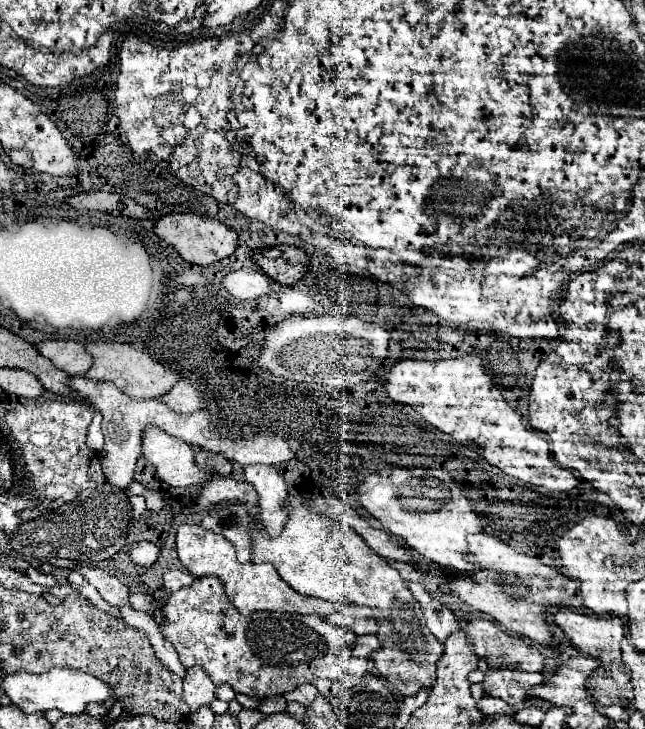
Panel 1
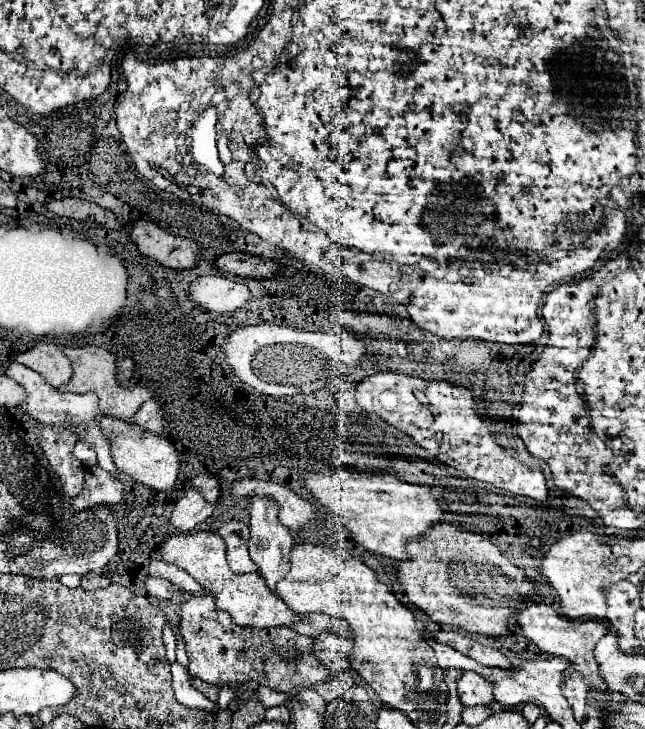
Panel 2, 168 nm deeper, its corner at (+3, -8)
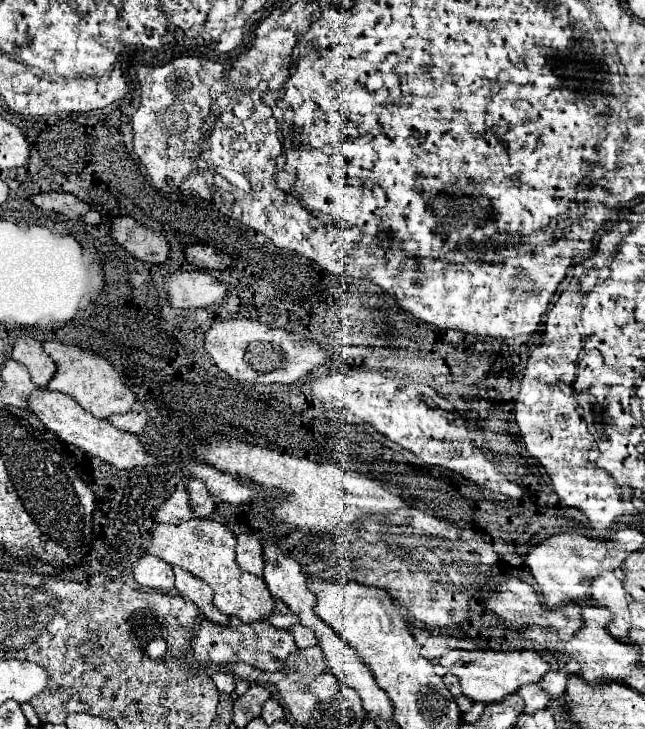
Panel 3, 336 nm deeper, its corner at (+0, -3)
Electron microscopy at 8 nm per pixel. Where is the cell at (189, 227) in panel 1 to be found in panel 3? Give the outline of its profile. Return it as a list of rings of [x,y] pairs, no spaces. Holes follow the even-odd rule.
[[[116,217],[112,221],[112,237],[120,243],[130,255],[148,261],[148,263],[164,263],[170,253],[168,239],[132,217]]]

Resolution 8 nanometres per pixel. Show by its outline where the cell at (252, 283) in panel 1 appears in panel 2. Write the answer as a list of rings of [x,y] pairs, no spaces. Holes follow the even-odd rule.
[[[205,274],[195,278],[189,288],[187,296],[193,304],[209,312],[235,312],[249,300],[249,288],[237,278],[227,274]]]

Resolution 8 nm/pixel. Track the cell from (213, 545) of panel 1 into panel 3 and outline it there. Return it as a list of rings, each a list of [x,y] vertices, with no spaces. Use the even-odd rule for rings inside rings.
[[[190,519],[180,525],[158,525],[152,533],[150,555],[168,561],[170,565],[186,567],[192,575],[206,581],[214,591],[214,605],[224,615],[234,615],[242,623],[264,621],[274,615],[274,599],[264,583],[264,579],[242,571],[234,559],[236,539],[226,525],[210,519]]]

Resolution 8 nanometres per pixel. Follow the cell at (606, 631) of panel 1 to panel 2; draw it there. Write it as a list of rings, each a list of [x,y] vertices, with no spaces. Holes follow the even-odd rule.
[[[529,604],[527,608],[519,610],[517,624],[519,624],[523,636],[529,642],[537,644],[539,650],[543,650],[547,654],[563,656],[567,660],[573,660],[575,664],[585,664],[585,666],[589,664],[591,672],[597,672],[595,658],[593,658],[593,648],[595,648],[595,642],[603,636],[603,632],[607,632],[607,628],[601,622],[593,622],[593,620],[573,622],[573,620],[567,620],[567,618],[555,614],[553,608],[547,606],[547,604]]]

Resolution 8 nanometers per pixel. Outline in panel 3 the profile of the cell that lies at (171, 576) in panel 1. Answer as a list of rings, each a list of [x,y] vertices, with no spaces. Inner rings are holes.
[[[144,555],[134,567],[134,579],[148,589],[154,591],[168,591],[174,587],[174,573],[172,567],[152,555]]]

